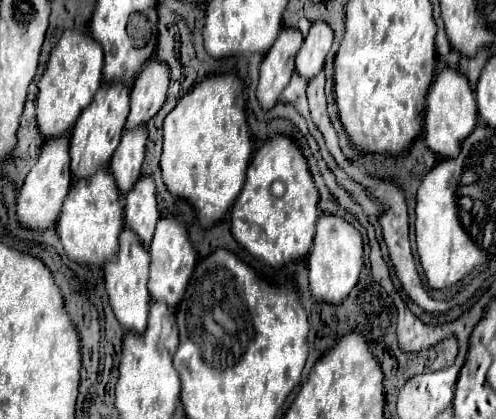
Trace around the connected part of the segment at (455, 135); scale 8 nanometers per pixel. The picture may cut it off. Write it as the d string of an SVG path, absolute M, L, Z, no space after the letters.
M453 68L441 70L427 94L427 108L425 108L427 146L443 158L453 158L461 150L461 142L465 140L465 136L473 132L475 124L477 124L477 102L475 102L475 92L469 86L467 76Z

